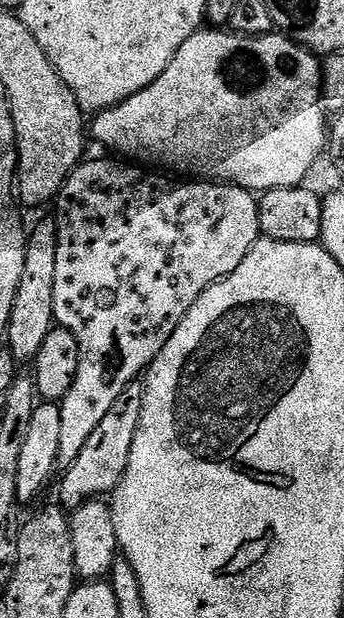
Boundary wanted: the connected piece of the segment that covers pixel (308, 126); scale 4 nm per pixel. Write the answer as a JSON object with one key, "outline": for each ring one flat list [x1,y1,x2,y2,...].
{"outline":[[202,28,187,40,187,44,183,44,183,48,179,48,179,52,175,52,175,60,171,60,171,64,167,64,167,72,163,72,163,76,159,76,159,80,155,80,155,84,135,92,135,96,123,100,117,106,100,111,94,117,97,118,94,122,92,119,91,138,92,141,94,138,99,145,114,150,114,152,109,152,122,159,132,160,134,163,144,164,149,168,160,168,162,171,172,172,177,176,188,176,193,180,224,182,254,192,299,186,302,185,304,176,310,171,311,164,314,164,315,160,324,155,327,150,327,118,325,122,327,111,321,97,322,73,322,59,307,47,294,42,284,32,247,35,230,32,225,28]]}

